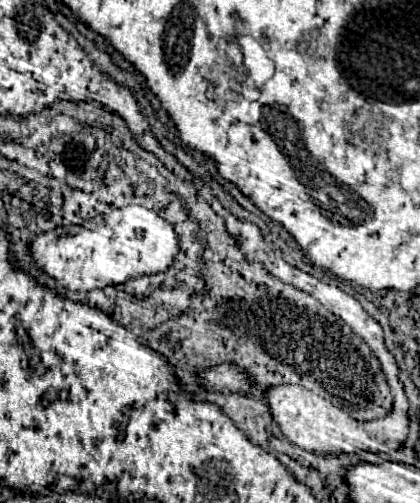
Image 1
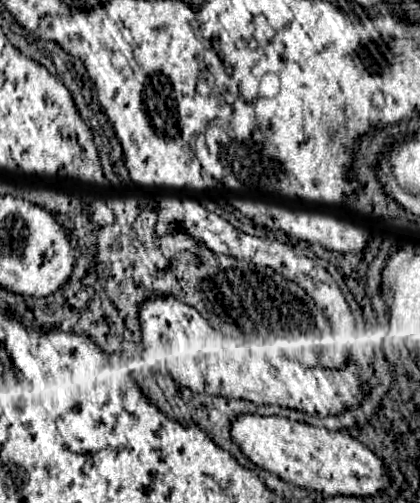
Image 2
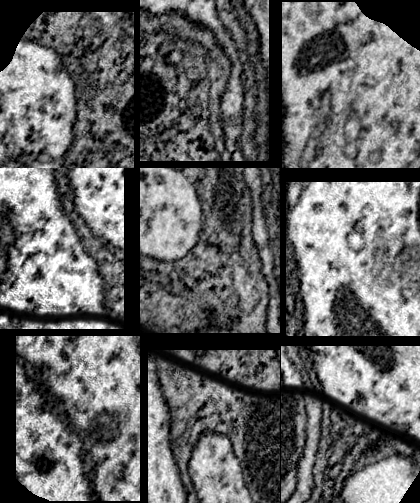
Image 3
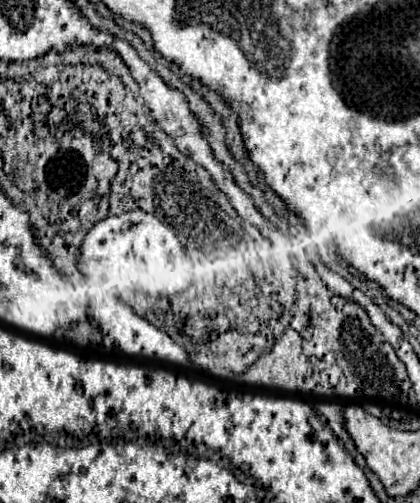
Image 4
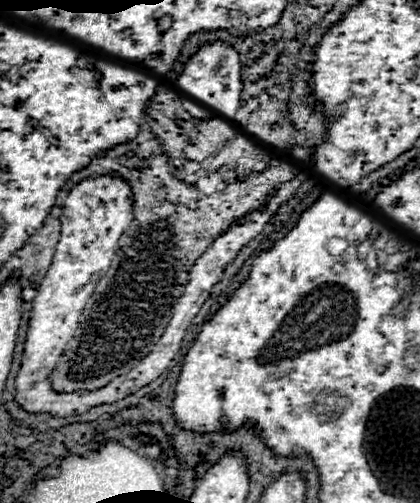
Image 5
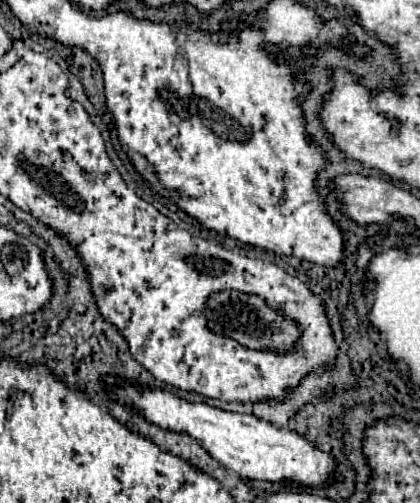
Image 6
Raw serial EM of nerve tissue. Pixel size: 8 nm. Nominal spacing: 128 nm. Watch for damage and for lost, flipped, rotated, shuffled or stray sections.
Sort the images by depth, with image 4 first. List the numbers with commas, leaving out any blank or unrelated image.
4, 3, 1, 5, 2, 6

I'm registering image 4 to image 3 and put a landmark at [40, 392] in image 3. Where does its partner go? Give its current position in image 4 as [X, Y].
[154, 470]

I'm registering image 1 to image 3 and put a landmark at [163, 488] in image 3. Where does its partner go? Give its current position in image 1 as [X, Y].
[295, 479]

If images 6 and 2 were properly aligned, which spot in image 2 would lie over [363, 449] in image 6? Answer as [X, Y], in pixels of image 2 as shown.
[370, 442]

